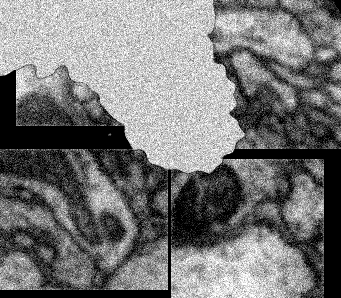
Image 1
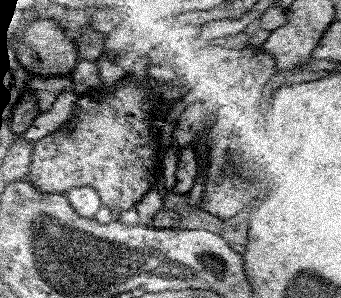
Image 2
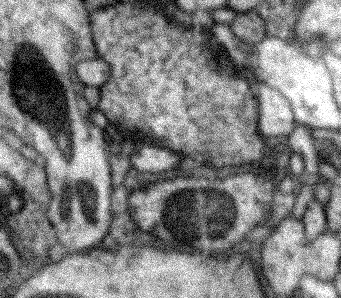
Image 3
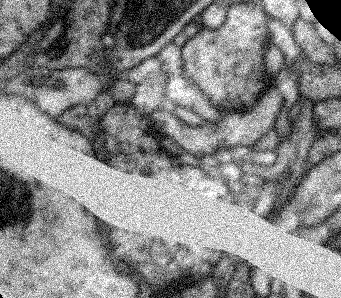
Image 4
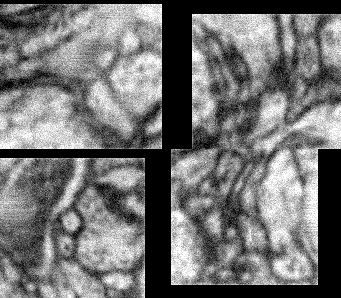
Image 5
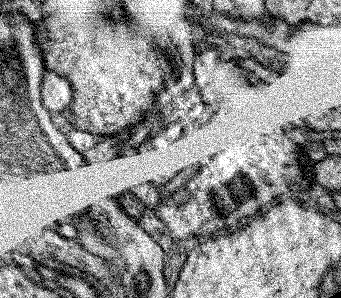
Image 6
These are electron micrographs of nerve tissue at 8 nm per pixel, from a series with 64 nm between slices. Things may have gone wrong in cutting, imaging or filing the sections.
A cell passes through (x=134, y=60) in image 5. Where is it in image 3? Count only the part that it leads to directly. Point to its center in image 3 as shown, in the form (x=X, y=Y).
(x=288, y=254)

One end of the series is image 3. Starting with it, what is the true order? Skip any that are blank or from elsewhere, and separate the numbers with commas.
3, 1, 2, 6, 4, 5

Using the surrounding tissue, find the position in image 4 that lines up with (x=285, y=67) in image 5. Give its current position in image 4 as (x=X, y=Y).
(x=83, y=88)

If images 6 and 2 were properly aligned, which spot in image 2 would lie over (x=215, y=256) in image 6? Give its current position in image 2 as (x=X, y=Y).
(x=278, y=205)

